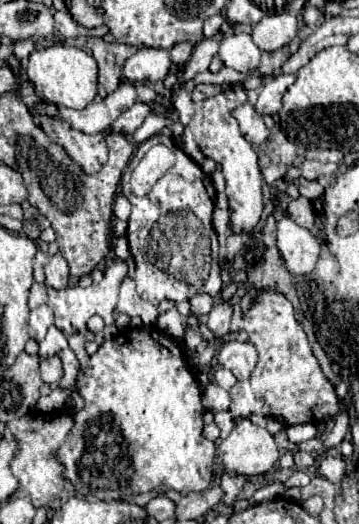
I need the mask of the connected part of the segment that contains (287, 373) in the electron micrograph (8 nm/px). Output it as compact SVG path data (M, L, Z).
M261 291L251 309L245 315L233 315L231 331L245 331L249 343L259 351L259 363L245 383L235 383L229 391L231 405L227 411L215 413L215 425L221 429L221 439L225 439L239 417L249 417L253 413L273 417L283 425L303 425L315 423L325 425L341 411L343 401L337 397L333 383L323 375L307 335L301 323L295 319L291 301L275 291Z

